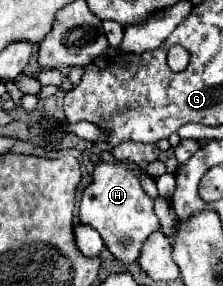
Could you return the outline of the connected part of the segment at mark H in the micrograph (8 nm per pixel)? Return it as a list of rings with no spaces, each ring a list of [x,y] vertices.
[[[101,162],[93,170],[93,182],[83,190],[83,198],[79,204],[79,220],[81,224],[97,230],[109,248],[109,252],[121,260],[135,264],[139,260],[143,240],[153,232],[161,230],[159,220],[153,210],[153,198],[143,190],[139,172],[125,164]]]

